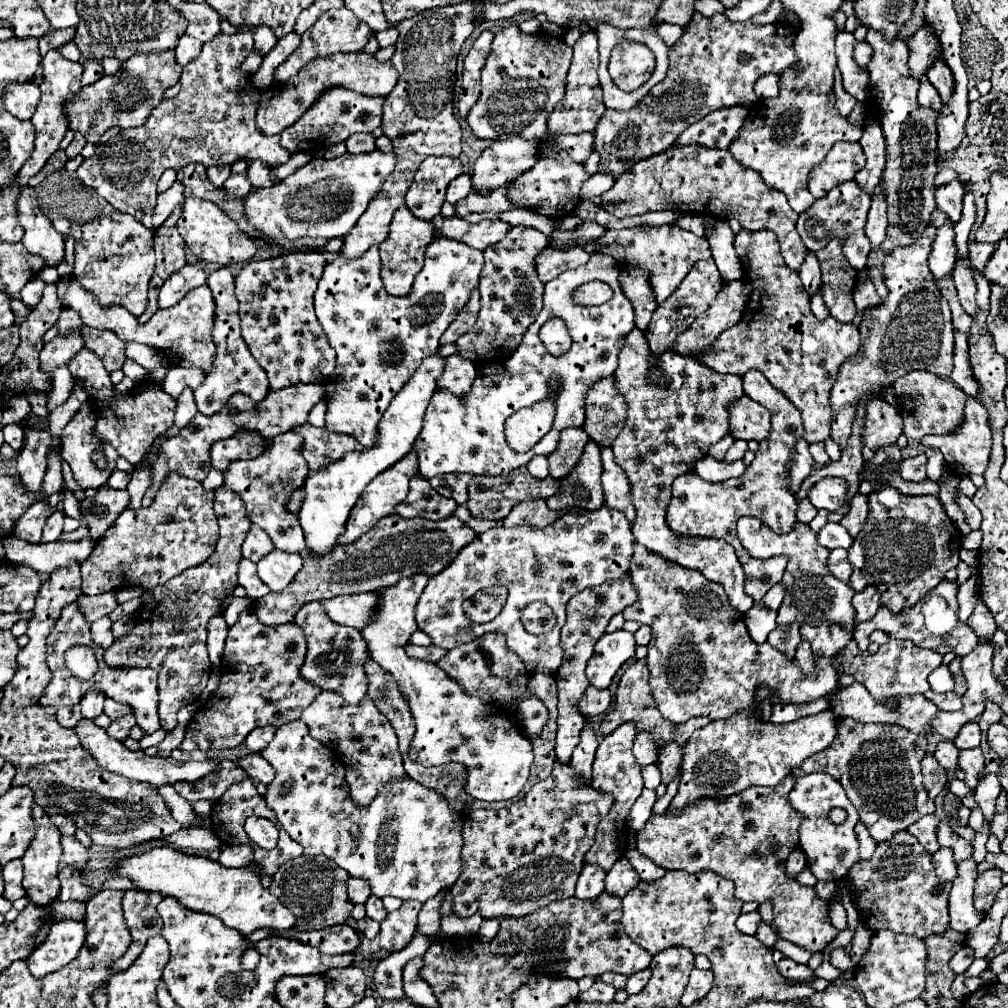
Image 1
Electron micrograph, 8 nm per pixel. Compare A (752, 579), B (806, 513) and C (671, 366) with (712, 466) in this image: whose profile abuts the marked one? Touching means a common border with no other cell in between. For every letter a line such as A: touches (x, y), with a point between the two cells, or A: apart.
A: touches (718, 481)
B: apart
C: touches (697, 461)

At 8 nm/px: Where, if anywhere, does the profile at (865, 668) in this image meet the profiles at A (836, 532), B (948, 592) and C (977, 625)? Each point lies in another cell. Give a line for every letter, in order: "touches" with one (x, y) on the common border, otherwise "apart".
A: apart
B: touches (918, 645)
C: apart

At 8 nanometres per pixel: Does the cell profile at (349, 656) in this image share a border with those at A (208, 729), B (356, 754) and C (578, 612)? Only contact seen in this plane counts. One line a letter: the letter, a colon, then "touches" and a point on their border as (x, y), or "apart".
A: touches (304, 658)
B: touches (343, 697)
C: apart

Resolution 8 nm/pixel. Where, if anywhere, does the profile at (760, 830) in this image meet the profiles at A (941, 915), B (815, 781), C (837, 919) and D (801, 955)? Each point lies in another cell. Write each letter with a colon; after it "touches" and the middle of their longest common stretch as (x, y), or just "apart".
A: apart
B: touches (796, 810)
C: touches (830, 919)
D: touches (795, 944)

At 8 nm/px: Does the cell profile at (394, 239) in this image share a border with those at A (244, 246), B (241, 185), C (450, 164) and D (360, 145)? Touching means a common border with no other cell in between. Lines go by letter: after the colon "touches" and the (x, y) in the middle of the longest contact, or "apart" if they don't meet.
A: apart
B: apart
C: touches (415, 215)
D: apart

